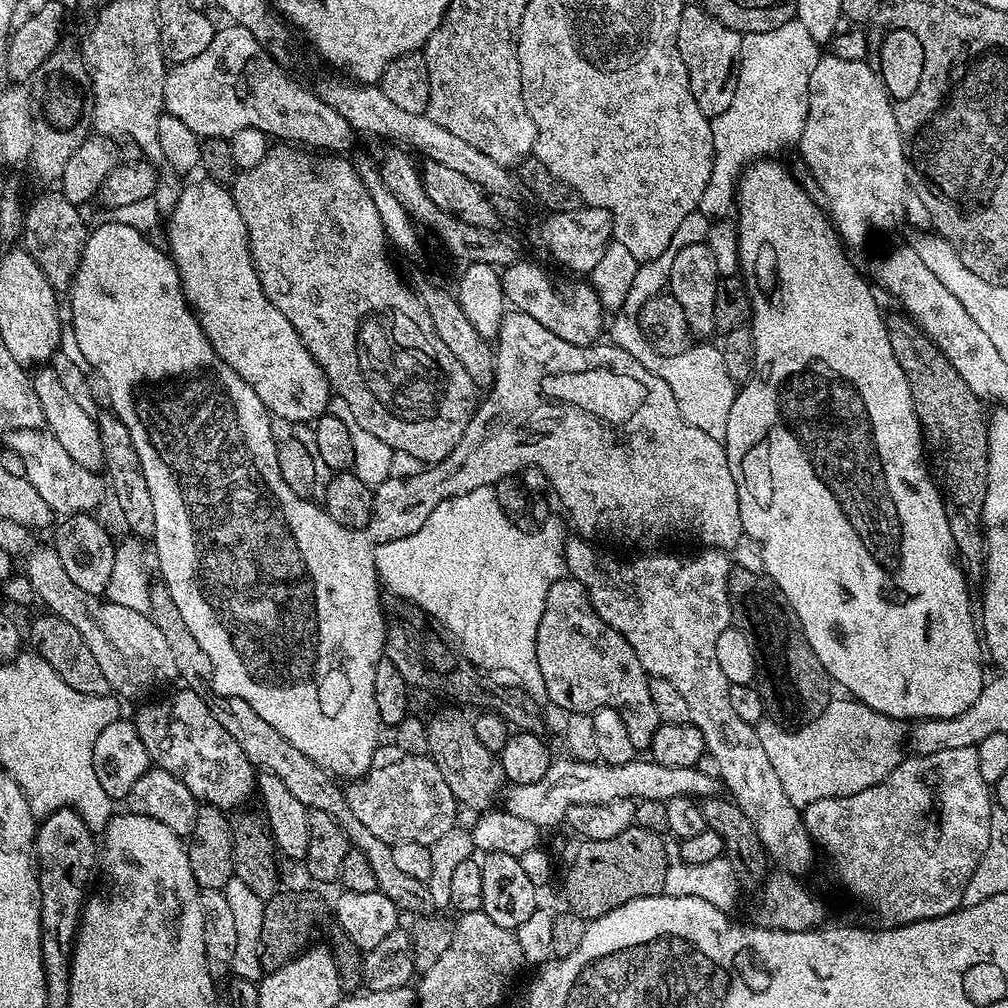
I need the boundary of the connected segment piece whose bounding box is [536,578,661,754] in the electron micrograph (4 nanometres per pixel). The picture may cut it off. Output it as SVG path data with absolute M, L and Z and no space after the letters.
M571 578L555 580L546 594L546 606L542 610L542 622L538 622L536 631L536 657L538 670L542 674L542 691L548 695L552 704L565 708L565 713L597 712L599 708L618 710L622 714L622 722L626 722L626 731L630 734L632 745L637 753L648 752L650 742L654 738L654 730L661 724L658 710L650 698L648 672L638 662L638 654L634 654L634 646L626 642L626 638L614 630L596 613L590 602L588 592L578 581Z

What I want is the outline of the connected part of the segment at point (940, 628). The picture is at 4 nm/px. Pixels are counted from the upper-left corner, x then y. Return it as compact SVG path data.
M772 158L749 163L740 172L734 192L738 272L751 297L754 358L750 379L737 391L730 406L726 438L722 443L730 462L730 474L734 474L734 486L738 486L738 510L742 514L744 536L760 543L763 571L782 590L782 594L786 594L792 612L800 619L805 638L814 654L818 654L818 662L822 662L829 677L839 687L841 684L849 697L876 712L907 722L912 720L911 716L916 716L917 721L951 718L971 706L986 683L984 668L980 665L982 640L978 635L977 621L976 624L972 621L972 608L968 605L970 584L958 563L956 543L954 538L950 538L950 522L946 522L944 499L940 497L939 487L926 463L910 386L906 382L906 374L902 374L902 366L898 366L894 358L894 350L890 350L876 296L871 286L860 277L859 270L848 261L845 245L821 205L817 204L808 197L807 190Z

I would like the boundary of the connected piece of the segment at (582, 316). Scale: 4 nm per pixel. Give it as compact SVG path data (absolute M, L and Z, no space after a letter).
M523 258L507 265L499 275L505 301L515 311L530 314L534 322L542 322L542 326L546 326L550 334L558 334L558 338L574 342L574 346L595 344L601 339L606 328L606 312L591 283L580 278L555 280L542 265L531 264Z

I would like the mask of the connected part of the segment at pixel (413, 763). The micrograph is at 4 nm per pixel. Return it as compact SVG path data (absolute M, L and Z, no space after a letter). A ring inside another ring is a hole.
M384 742L377 747L363 776L353 779L343 789L346 802L359 819L378 838L390 845L398 842L418 842L432 845L446 834L444 828L412 828L412 812L404 812L404 784L412 784L412 776L404 776L404 768L420 768L420 776L436 776L432 772L435 762L428 756L406 754L395 742Z

